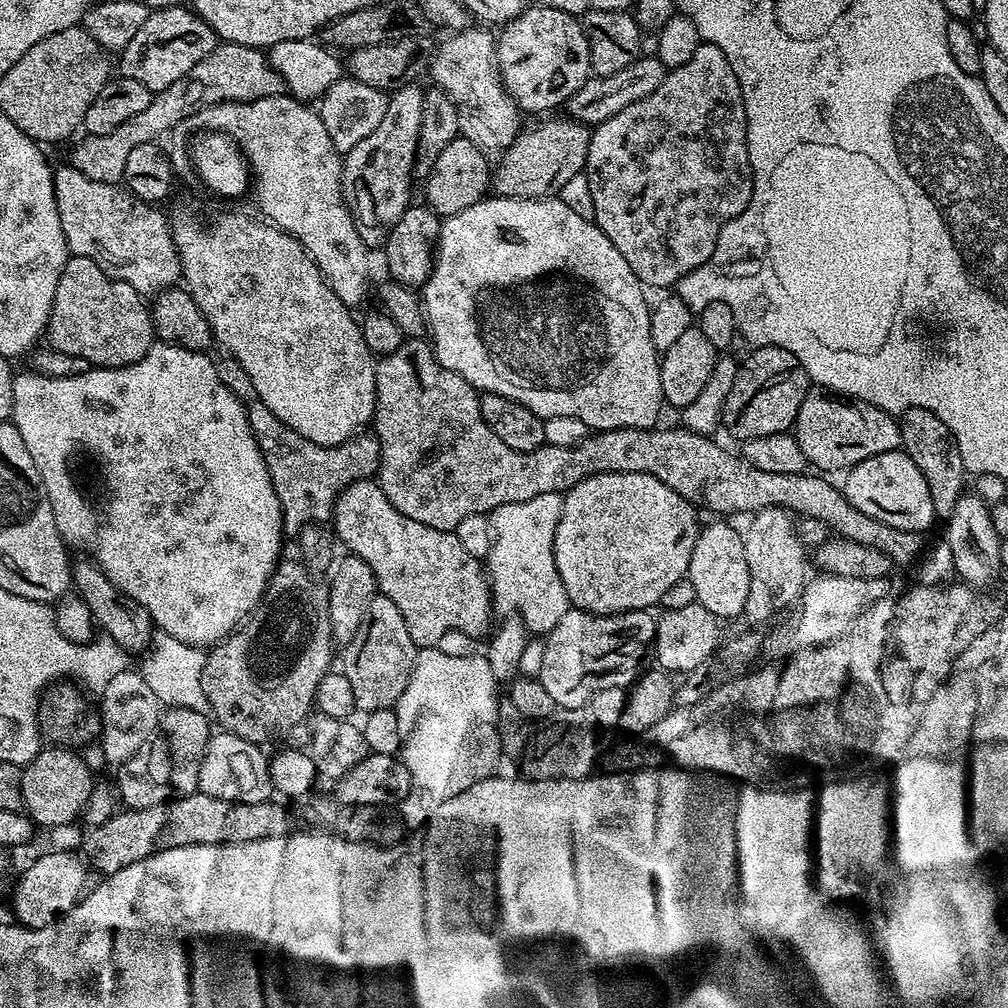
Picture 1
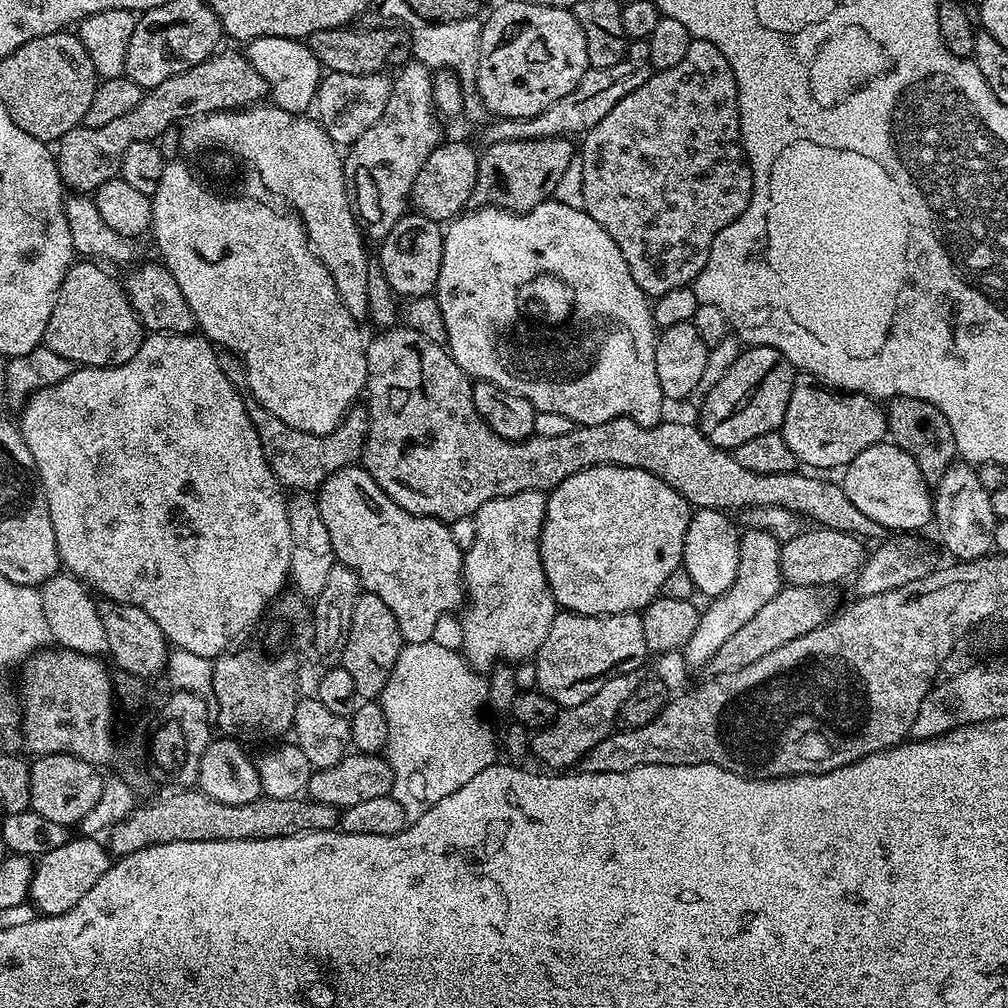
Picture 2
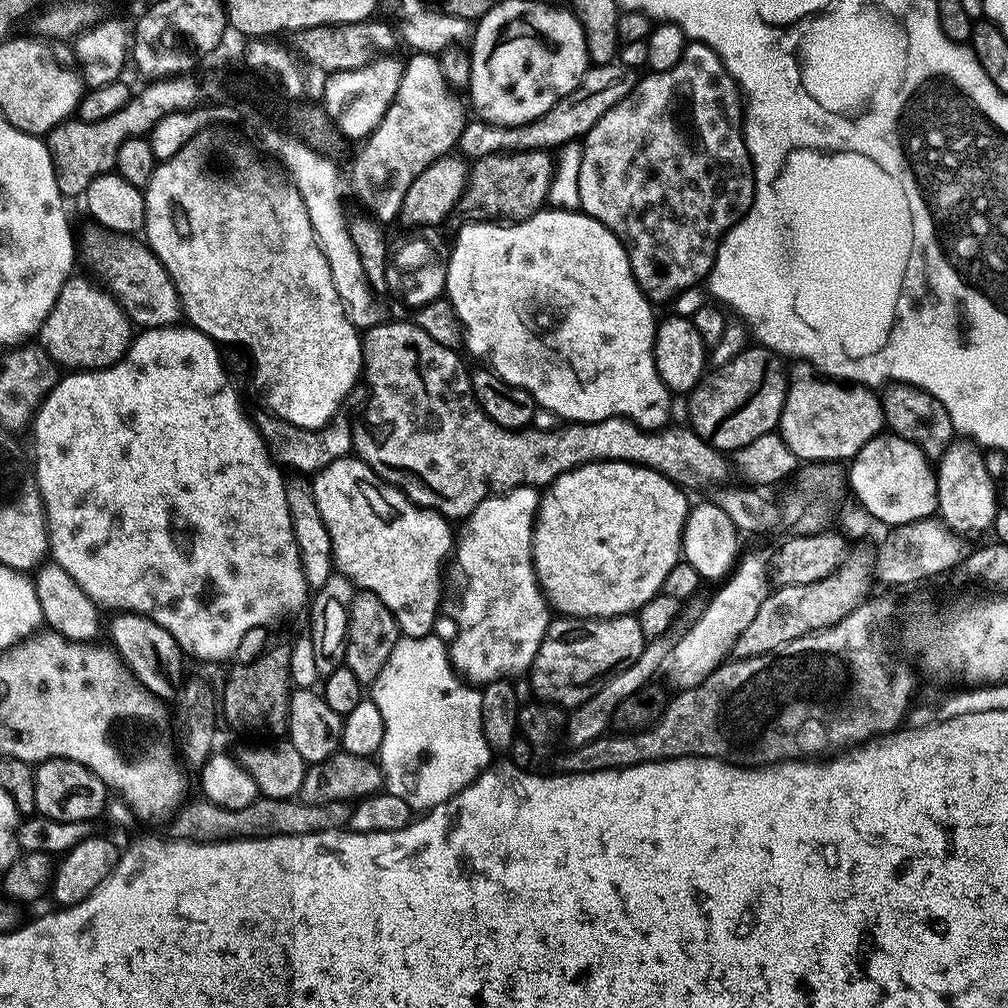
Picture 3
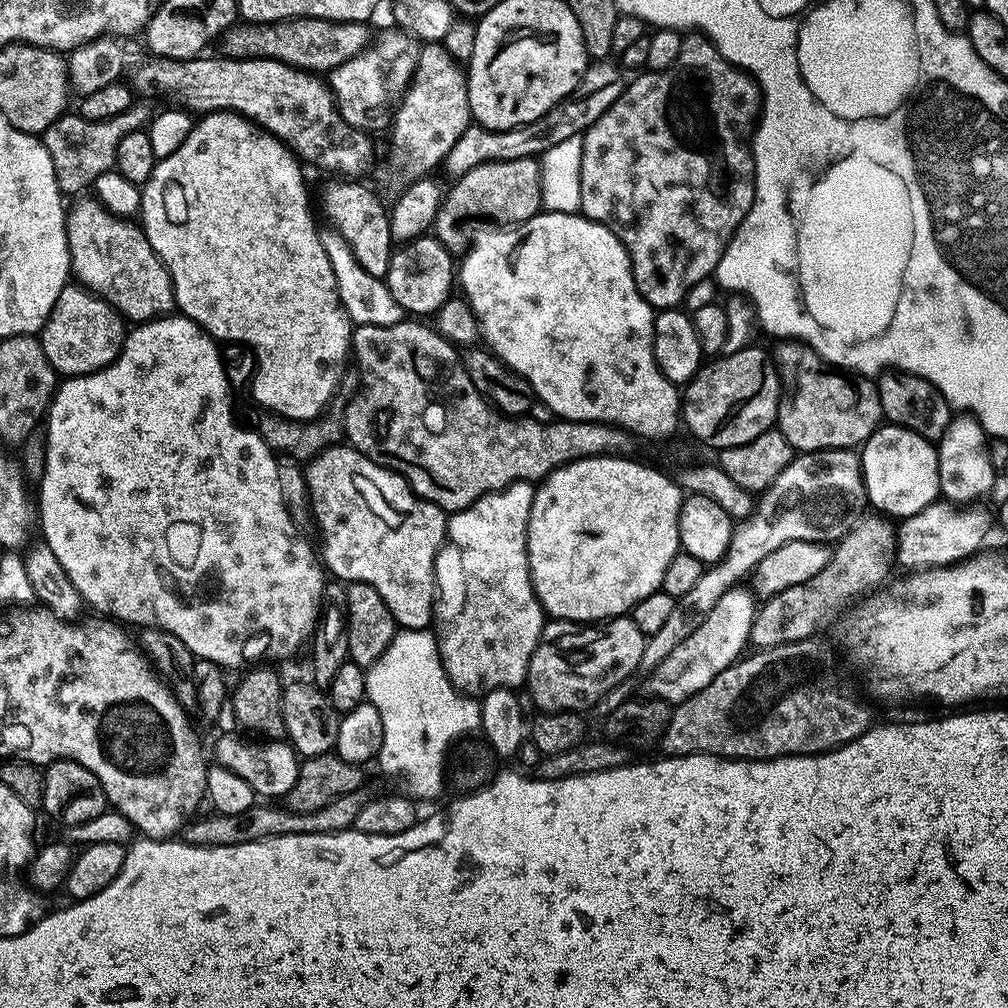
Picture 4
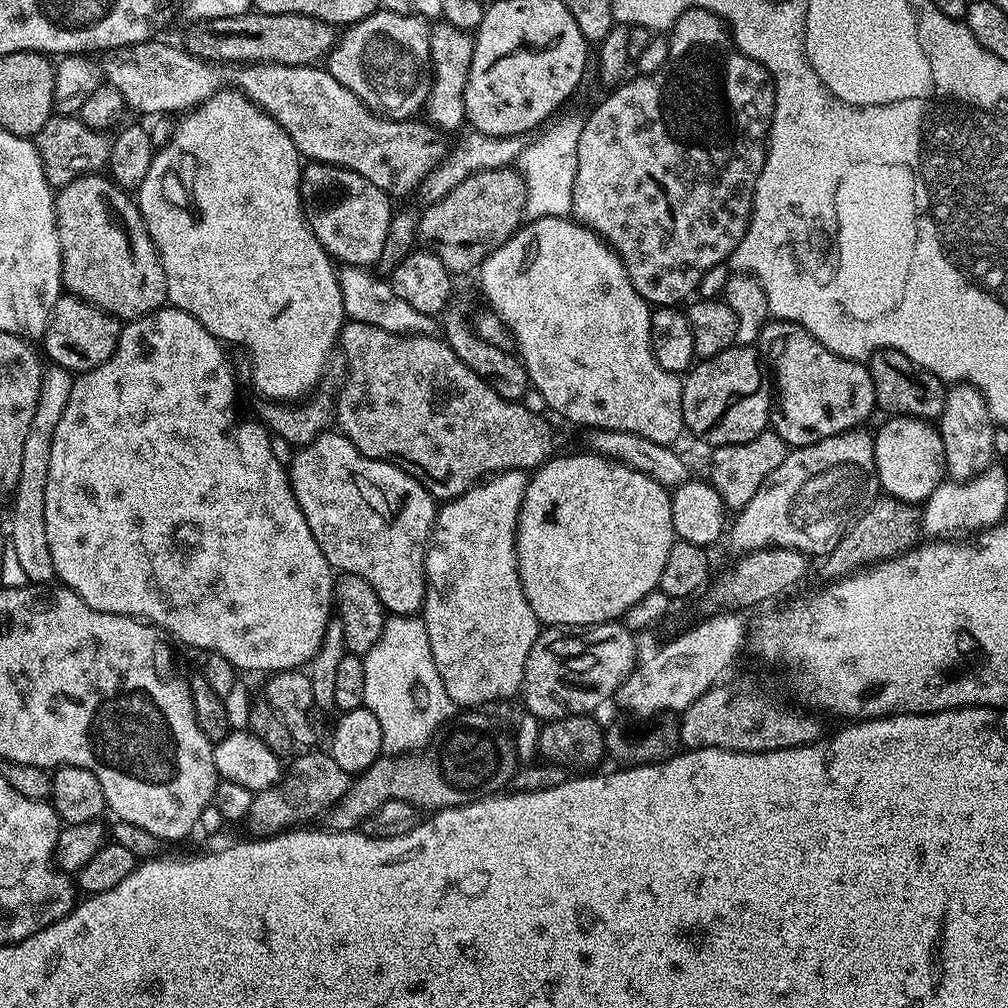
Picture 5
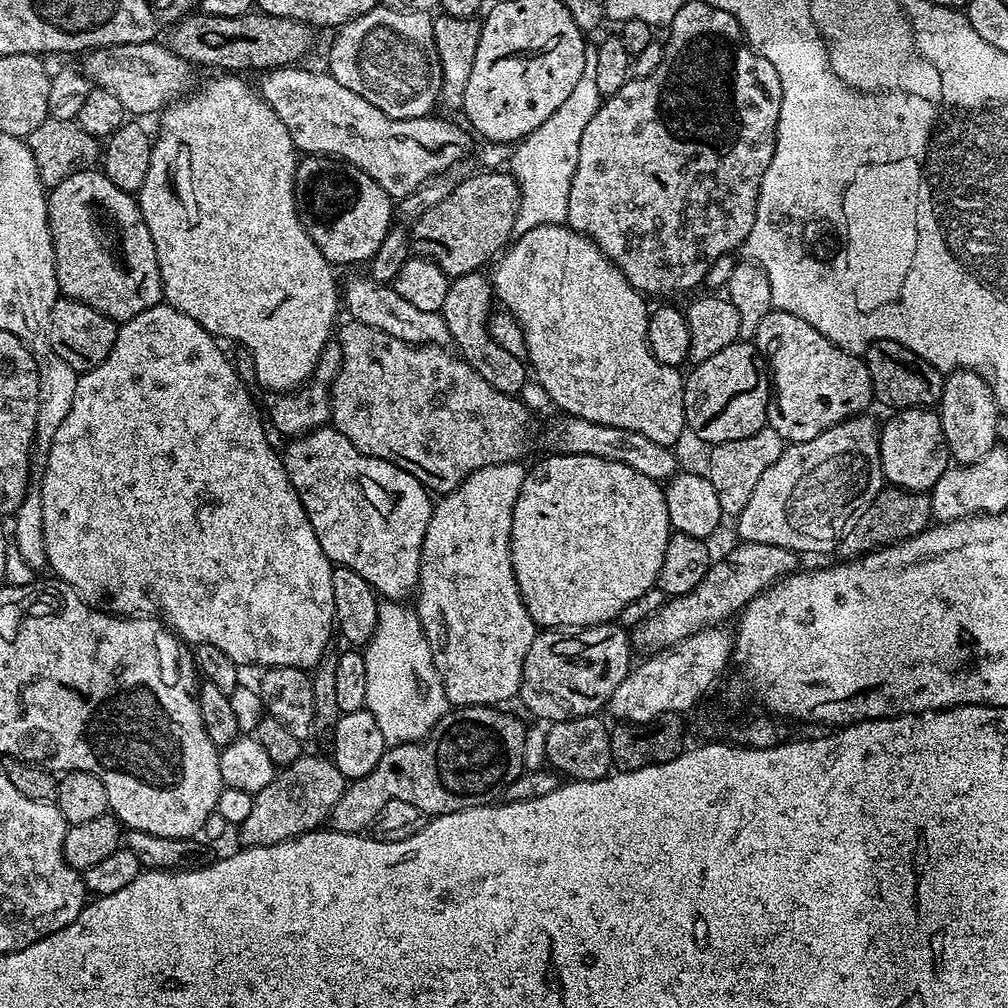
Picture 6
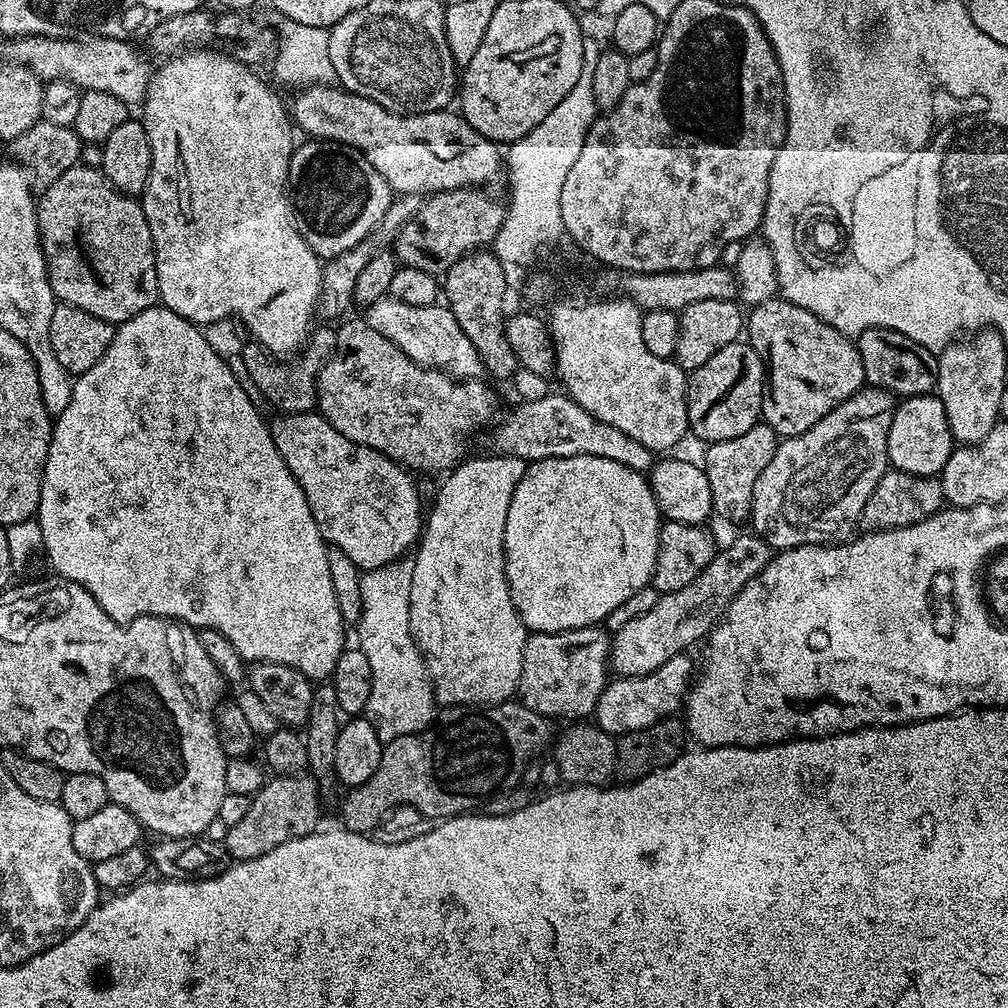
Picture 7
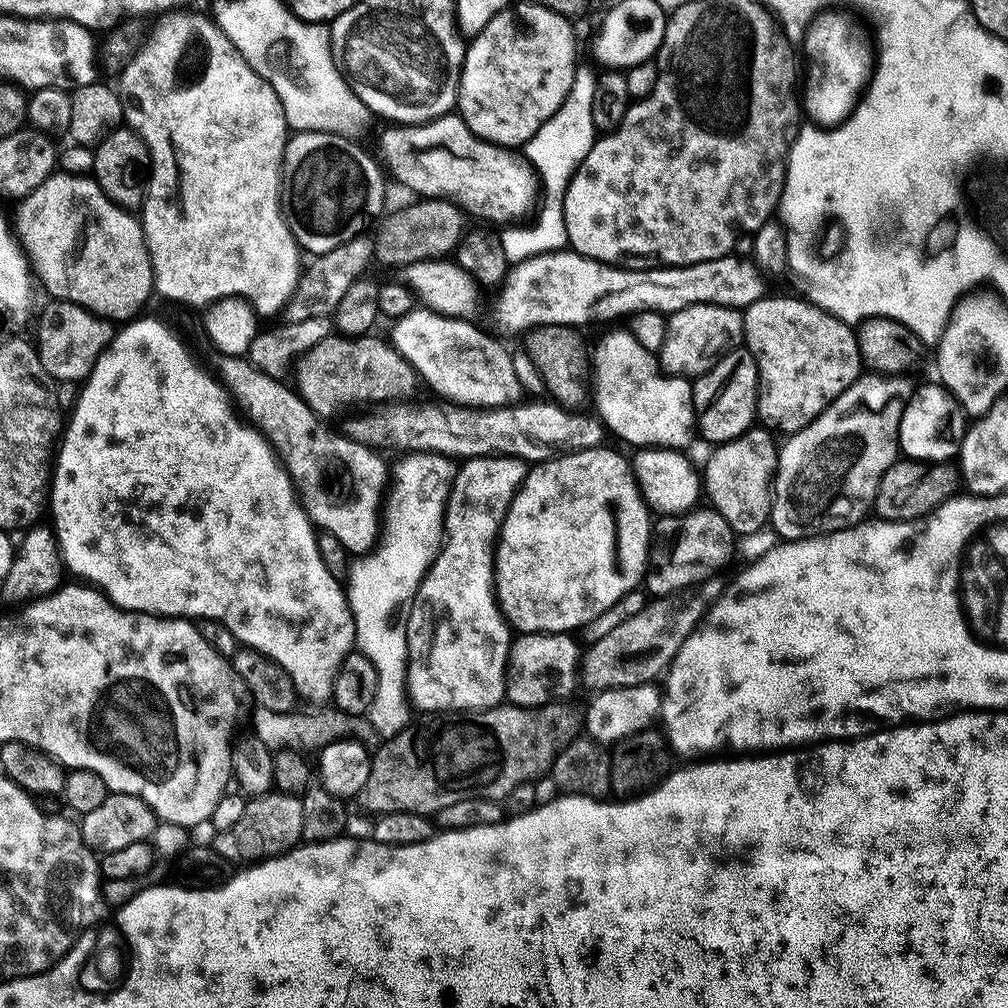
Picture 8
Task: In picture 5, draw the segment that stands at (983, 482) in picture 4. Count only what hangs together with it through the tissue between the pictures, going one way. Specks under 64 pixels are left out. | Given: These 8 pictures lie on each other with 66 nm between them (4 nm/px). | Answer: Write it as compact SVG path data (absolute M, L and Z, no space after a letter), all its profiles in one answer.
M958 384L947 393L944 413L938 421L943 450L946 453L945 471L951 479L965 482L991 467L995 457L993 434L996 426L985 405L984 397L972 385Z

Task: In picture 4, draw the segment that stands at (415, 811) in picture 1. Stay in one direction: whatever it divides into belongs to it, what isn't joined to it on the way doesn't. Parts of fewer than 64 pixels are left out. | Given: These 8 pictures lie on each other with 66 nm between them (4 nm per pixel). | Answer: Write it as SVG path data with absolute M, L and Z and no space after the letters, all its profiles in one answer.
M406 628L397 631L390 646L386 646L382 658L378 658L378 662L374 662L371 668L367 669L366 690L367 703L374 705L378 710L378 718L382 718L384 737L378 757L381 770L392 776L401 776L412 787L413 797L438 795L440 783L444 780L444 751L451 746L452 740L458 739L463 732L476 732L481 725L479 703L454 688L444 672L437 633L428 628Z

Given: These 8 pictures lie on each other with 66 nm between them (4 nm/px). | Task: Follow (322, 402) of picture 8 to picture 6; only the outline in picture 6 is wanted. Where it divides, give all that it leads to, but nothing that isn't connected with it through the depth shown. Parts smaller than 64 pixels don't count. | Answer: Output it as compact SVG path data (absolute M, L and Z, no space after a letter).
M349 319L347 323L341 323L338 328L338 339L342 349L342 357L344 356L344 364L342 360L342 367L337 371L336 378L330 385L332 398L330 424L346 438L350 438L350 442L358 451L406 470L406 474L418 478L418 482L423 484L432 494L452 492L466 477L474 474L474 470L482 470L482 466L515 464L525 459L523 456L524 451L528 448L528 419L530 419L530 413L528 407L516 396L507 396L504 392L494 390L494 386L490 386L490 382L486 382L486 378L479 376L465 360L460 359L459 355L452 353L451 356L447 352L449 350L447 347L435 344L408 344L402 338L394 338L394 334L374 330L374 326L366 326L357 320Z

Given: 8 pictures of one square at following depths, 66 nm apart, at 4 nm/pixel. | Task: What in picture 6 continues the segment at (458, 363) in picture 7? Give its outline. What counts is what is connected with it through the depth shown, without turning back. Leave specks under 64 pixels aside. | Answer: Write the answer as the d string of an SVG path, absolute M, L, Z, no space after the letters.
M371 278L352 280L348 289L343 289L342 304L348 308L348 316L362 322L366 326L374 326L374 330L382 330L386 334L394 334L394 338L402 338L408 344L435 344L444 346L449 343L448 327L443 315L430 310L417 310L411 302L398 298L391 286L377 284Z

